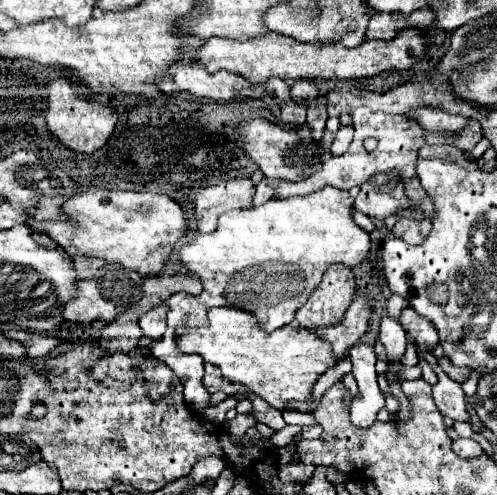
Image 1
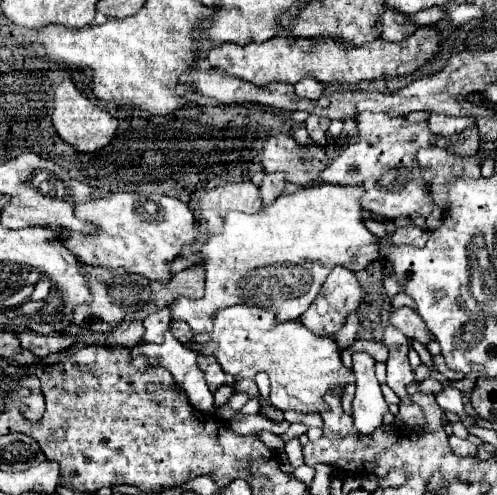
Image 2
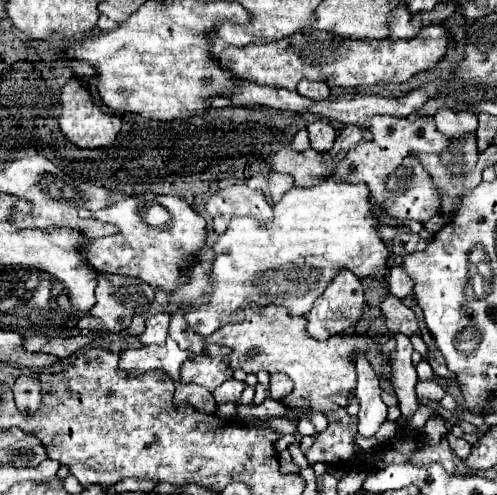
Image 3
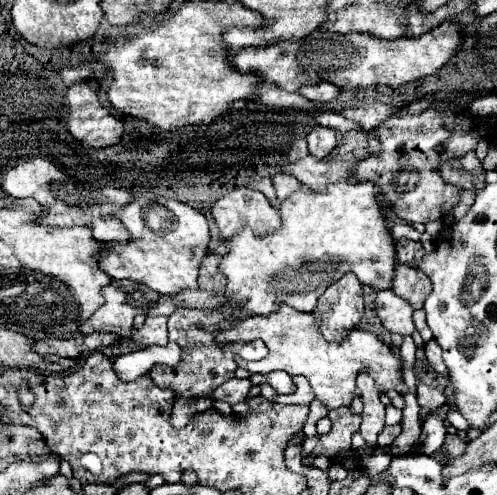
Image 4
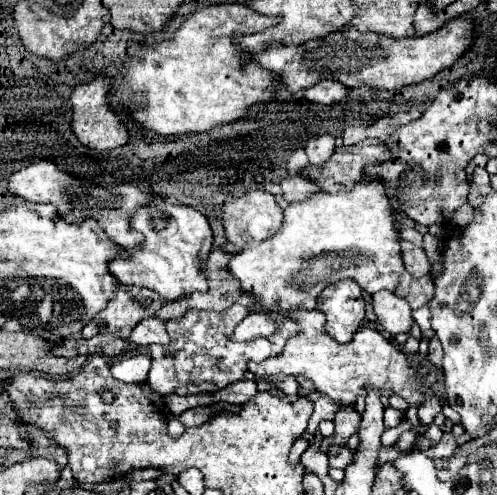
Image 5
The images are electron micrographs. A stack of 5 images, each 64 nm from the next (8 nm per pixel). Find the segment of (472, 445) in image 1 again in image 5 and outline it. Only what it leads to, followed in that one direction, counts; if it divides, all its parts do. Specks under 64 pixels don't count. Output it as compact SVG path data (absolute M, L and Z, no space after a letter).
M446 432L444 436L442 436L442 440L440 440L440 444L438 446L430 446L430 440L426 440L426 438L420 438L420 440L416 440L416 448L420 448L426 456L430 456L430 458L450 458L450 456L454 456L454 452L458 450L458 444L456 444L456 438L454 438L454 434L450 434L450 432Z

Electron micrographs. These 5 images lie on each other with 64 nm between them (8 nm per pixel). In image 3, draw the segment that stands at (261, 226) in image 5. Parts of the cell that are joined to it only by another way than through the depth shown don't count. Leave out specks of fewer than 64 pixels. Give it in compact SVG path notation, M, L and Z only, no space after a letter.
M246 184L228 186L212 194L206 202L206 212L212 218L214 232L224 232L230 216L254 216L262 224L272 218L272 208L268 206L260 190L250 190Z

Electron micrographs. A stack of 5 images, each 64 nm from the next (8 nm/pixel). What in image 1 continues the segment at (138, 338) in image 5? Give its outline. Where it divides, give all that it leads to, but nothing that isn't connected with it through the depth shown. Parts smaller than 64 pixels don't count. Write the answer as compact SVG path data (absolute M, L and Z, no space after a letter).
M162 304L162 306L148 310L144 316L140 316L140 328L144 336L152 340L160 340L160 336L166 330L166 314L168 314L168 306Z

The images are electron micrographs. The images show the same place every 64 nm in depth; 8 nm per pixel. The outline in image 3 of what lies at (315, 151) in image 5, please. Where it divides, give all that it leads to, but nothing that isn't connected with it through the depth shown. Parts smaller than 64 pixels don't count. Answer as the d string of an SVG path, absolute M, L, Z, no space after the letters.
M320 118L308 124L308 134L310 134L310 146L318 152L330 150L334 144L334 138L336 138L332 124L326 120L320 120Z

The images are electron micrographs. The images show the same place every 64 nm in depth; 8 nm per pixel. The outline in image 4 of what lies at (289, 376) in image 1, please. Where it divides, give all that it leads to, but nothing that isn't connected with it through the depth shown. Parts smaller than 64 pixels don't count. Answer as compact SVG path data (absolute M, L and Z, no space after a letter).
M286 304L280 306L278 312L272 312L268 316L258 316L252 314L246 318L246 322L238 328L222 330L216 334L218 342L254 342L262 340L270 352L266 358L258 362L244 362L242 358L236 356L236 364L240 368L246 368L248 372L272 372L272 370L284 370L290 376L306 376L310 382L316 400L320 400L328 410L340 408L340 406L350 406L352 398L358 394L356 392L356 376L360 370L368 370L368 374L376 380L378 390L398 390L400 394L408 392L406 386L402 384L400 376L400 358L396 358L384 342L380 342L374 334L364 332L364 330L354 330L350 336L346 336L342 342L328 342L320 332L316 332L316 320L312 314L298 312Z

